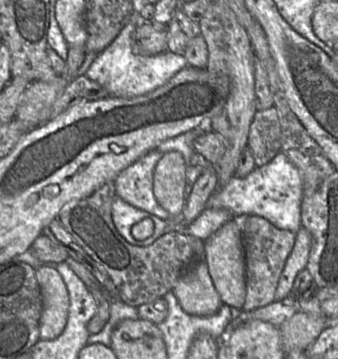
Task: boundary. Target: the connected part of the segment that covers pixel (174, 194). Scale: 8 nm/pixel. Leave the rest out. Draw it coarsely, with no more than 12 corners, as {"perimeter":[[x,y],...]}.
{"perimeter":[[165,152],[154,168],[153,191],[169,219],[185,203],[183,155]]}

